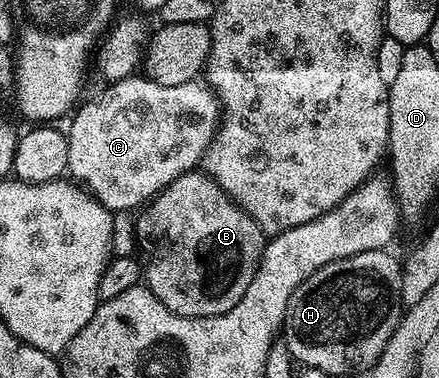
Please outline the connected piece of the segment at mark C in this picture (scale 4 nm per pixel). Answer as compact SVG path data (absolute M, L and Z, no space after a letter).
M130 77L109 83L97 100L89 99L85 104L82 102L68 120L68 174L98 203L114 213L129 211L137 206L140 208L164 187L172 185L175 177L179 177L184 171L194 170L204 160L223 115L219 96L208 82L159 85L148 77L137 78Z

